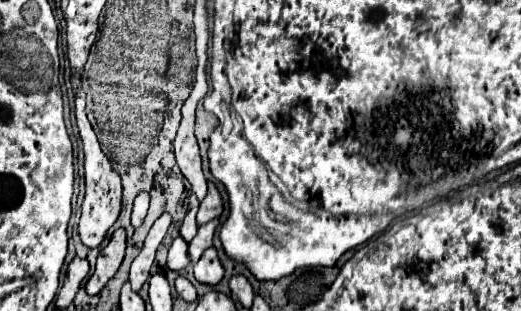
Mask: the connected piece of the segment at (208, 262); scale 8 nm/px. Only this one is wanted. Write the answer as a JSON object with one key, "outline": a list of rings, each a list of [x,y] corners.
{"outline":[[[208,248],[200,256],[200,260],[194,264],[194,278],[198,282],[202,282],[202,284],[214,286],[214,284],[218,284],[222,280],[222,276],[224,276],[224,268],[222,268],[222,264],[218,260],[218,254],[216,254],[214,248]]]}

